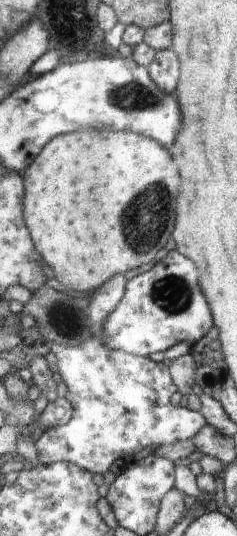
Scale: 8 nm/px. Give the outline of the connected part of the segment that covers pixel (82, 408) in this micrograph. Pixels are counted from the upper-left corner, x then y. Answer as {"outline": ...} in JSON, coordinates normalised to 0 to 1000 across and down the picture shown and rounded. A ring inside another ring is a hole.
{"outline":[[[494,509],[456,526],[439,526],[414,541],[401,541],[388,563],[363,575],[363,593],[380,604],[384,625],[371,632],[346,636],[338,644],[207,640],[207,657],[232,666],[236,701],[245,709],[270,713],[287,726],[274,743],[300,752],[308,772],[283,791],[198,800],[143,819],[156,858],[177,868],[274,860],[321,866],[321,871],[388,886],[405,882],[435,886],[489,858],[553,856],[557,849],[574,849],[616,832],[633,834],[646,828],[726,830],[755,823],[819,819],[827,810],[878,791],[840,767],[814,769],[717,752],[722,739],[751,729],[751,722],[726,709],[709,675],[646,675],[629,666],[549,662],[473,649],[447,651],[426,638],[430,608],[456,586],[519,556],[532,530],[536,522],[519,511]]]}

